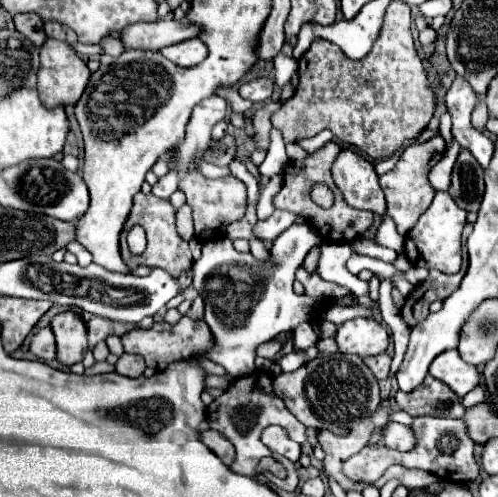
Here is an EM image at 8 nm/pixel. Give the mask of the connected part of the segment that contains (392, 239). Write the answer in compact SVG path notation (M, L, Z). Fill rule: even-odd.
M384 220L378 228L378 234L376 234L376 242L380 246L388 246L392 250L396 250L398 254L402 254L402 244L404 244L404 238L396 232L394 228L394 222L392 220Z

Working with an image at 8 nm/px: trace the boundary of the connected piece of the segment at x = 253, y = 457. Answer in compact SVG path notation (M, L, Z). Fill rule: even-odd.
M254 372L250 376L238 378L220 398L216 398L208 410L206 410L206 420L210 424L212 430L220 432L226 440L230 440L236 448L236 460L230 466L232 472L236 474L244 474L244 476L256 476L260 474L260 466L258 462L264 456L274 456L262 442L260 442L260 434L266 426L270 424L300 424L296 420L296 416L282 404L280 398L274 396L272 392L272 384L268 380L262 382L262 378L270 378L264 372Z

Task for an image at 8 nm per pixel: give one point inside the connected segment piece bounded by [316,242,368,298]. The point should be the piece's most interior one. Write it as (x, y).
(332, 265)

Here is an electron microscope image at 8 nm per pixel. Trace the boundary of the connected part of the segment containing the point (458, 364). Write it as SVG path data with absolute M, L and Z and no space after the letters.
M448 350L436 356L430 366L430 374L450 386L450 390L456 392L458 398L464 398L470 390L480 384L480 374L476 366L464 362L458 356L458 350Z

